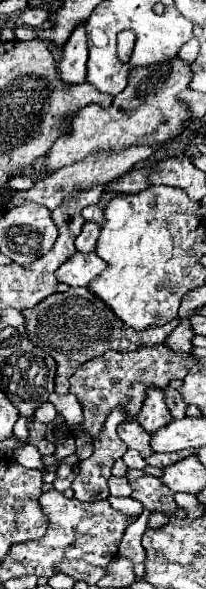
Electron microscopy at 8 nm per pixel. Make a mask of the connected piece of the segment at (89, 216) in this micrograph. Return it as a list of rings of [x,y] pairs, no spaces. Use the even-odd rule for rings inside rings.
[[[90,205],[90,207],[84,207],[84,209],[82,209],[82,217],[84,217],[86,221],[94,221],[94,223],[102,225],[104,213],[102,213],[102,207],[100,207],[100,205]]]

